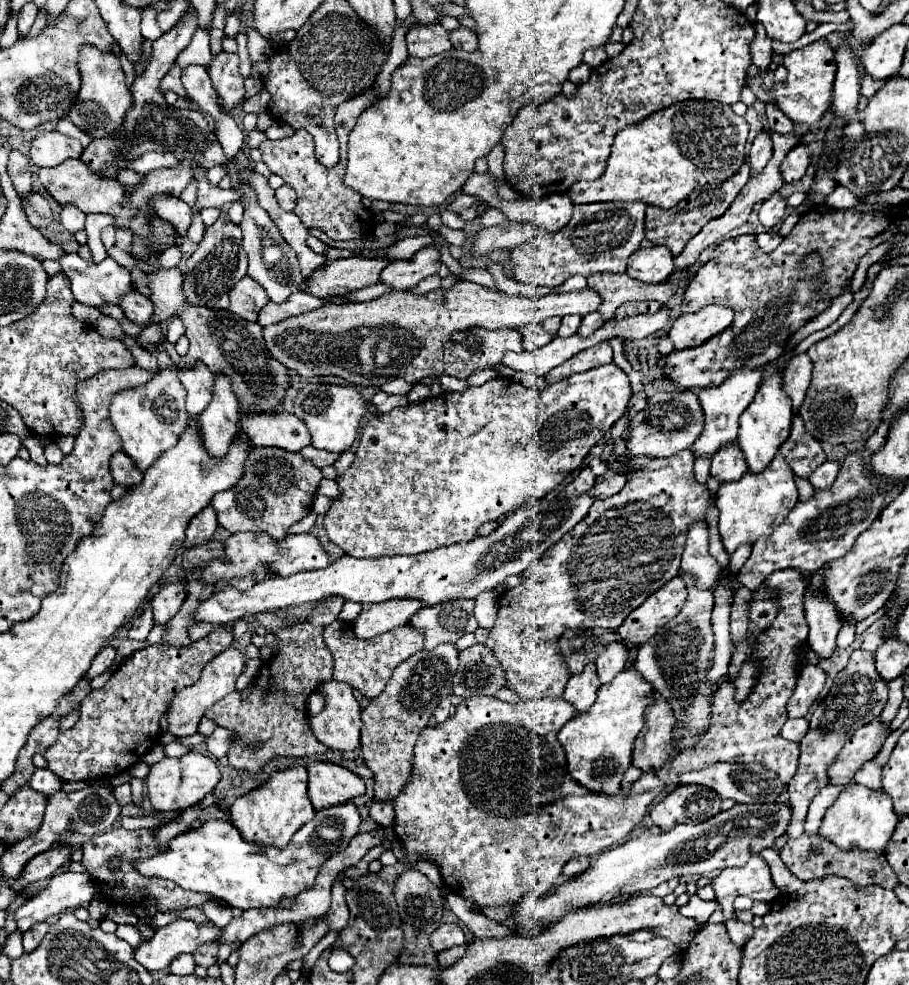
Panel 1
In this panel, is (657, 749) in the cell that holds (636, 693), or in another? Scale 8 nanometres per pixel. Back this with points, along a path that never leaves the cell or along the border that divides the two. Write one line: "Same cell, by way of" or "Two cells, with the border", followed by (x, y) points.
Two cells, with the border (631, 764), (635, 740), (642, 727), (644, 727), (645, 710), (648, 705), (651, 705), (651, 698), (649, 696), (653, 693), (653, 690)

